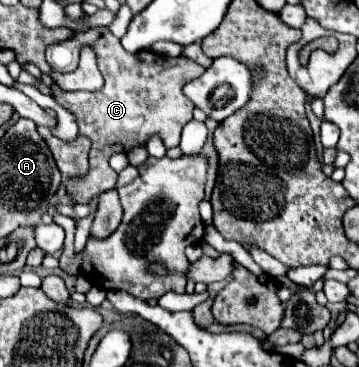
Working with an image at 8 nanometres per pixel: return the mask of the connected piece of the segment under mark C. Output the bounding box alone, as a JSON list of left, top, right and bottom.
[45,27,205,203]

